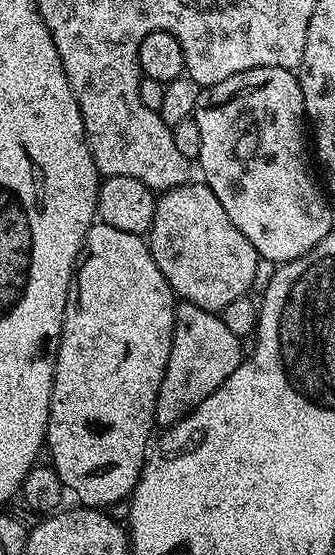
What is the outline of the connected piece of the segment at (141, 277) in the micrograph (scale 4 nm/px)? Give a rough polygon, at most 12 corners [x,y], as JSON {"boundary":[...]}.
{"boundary":[[95,221],[46,445],[88,508],[140,481],[178,299]]}

